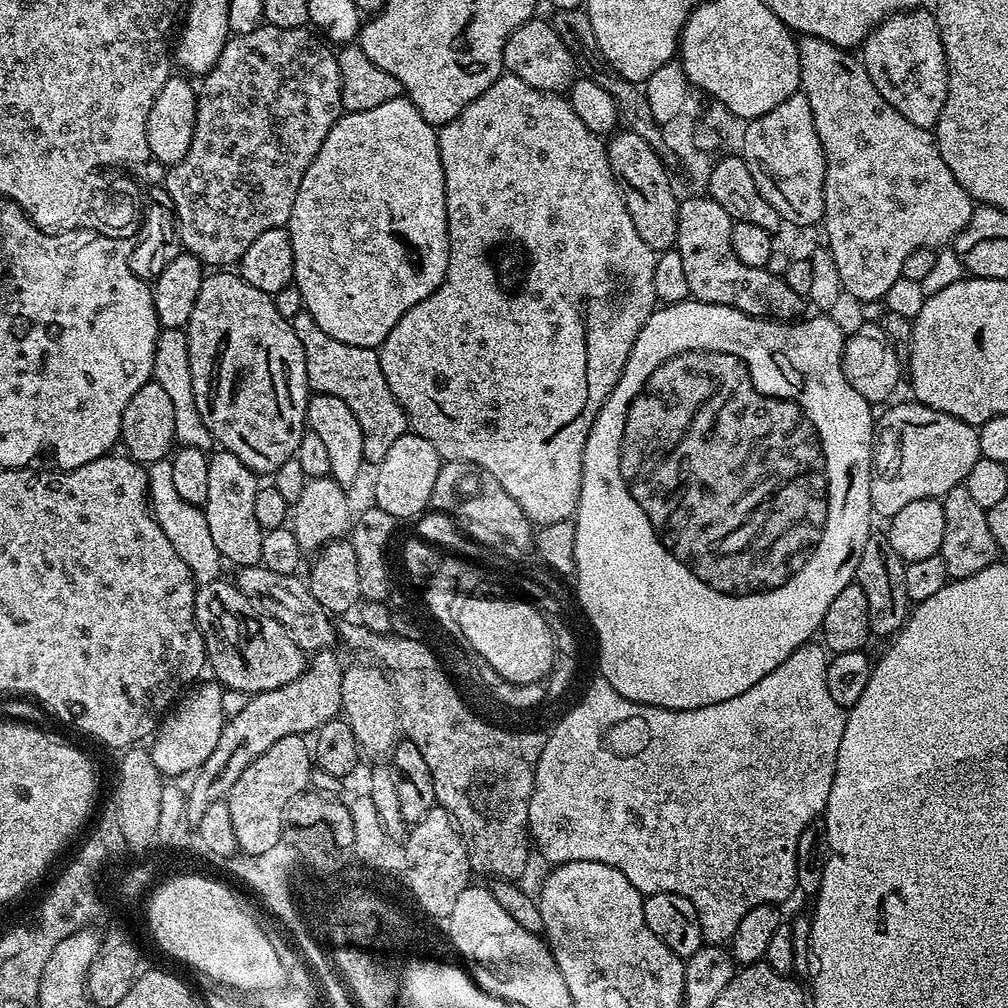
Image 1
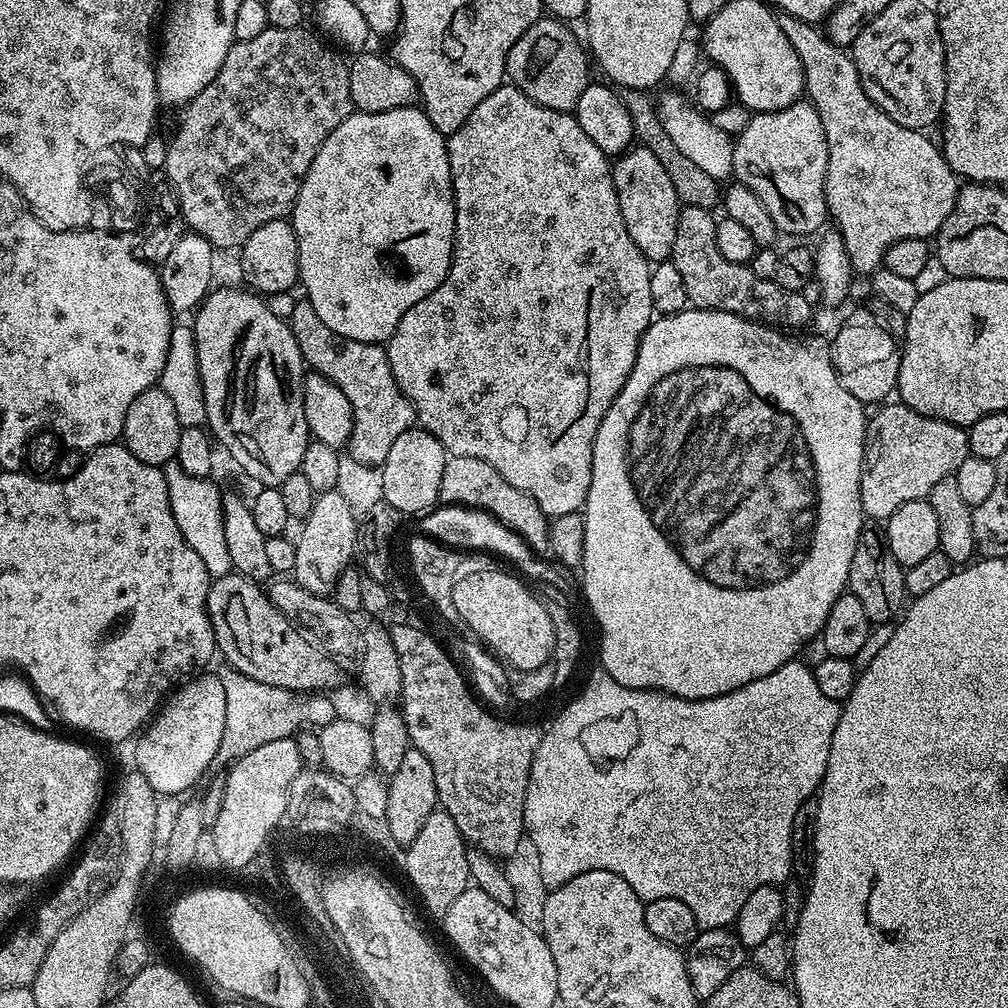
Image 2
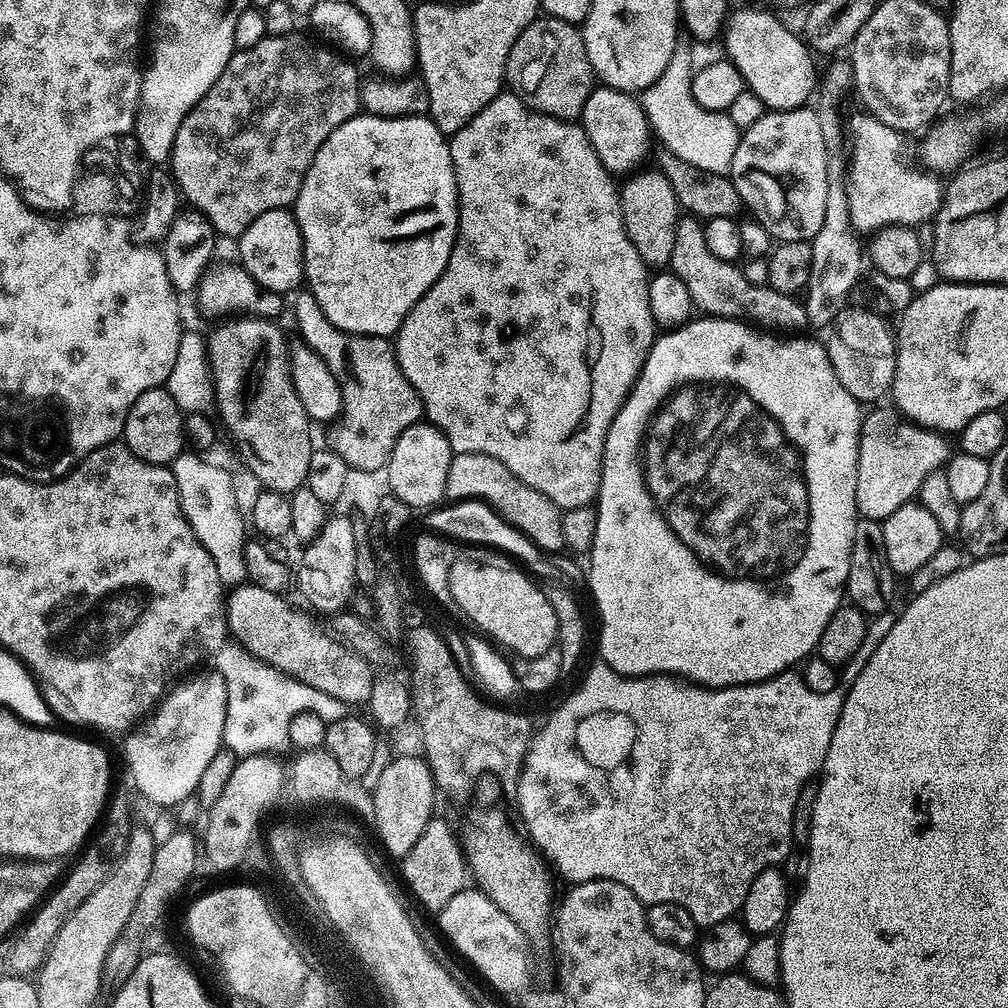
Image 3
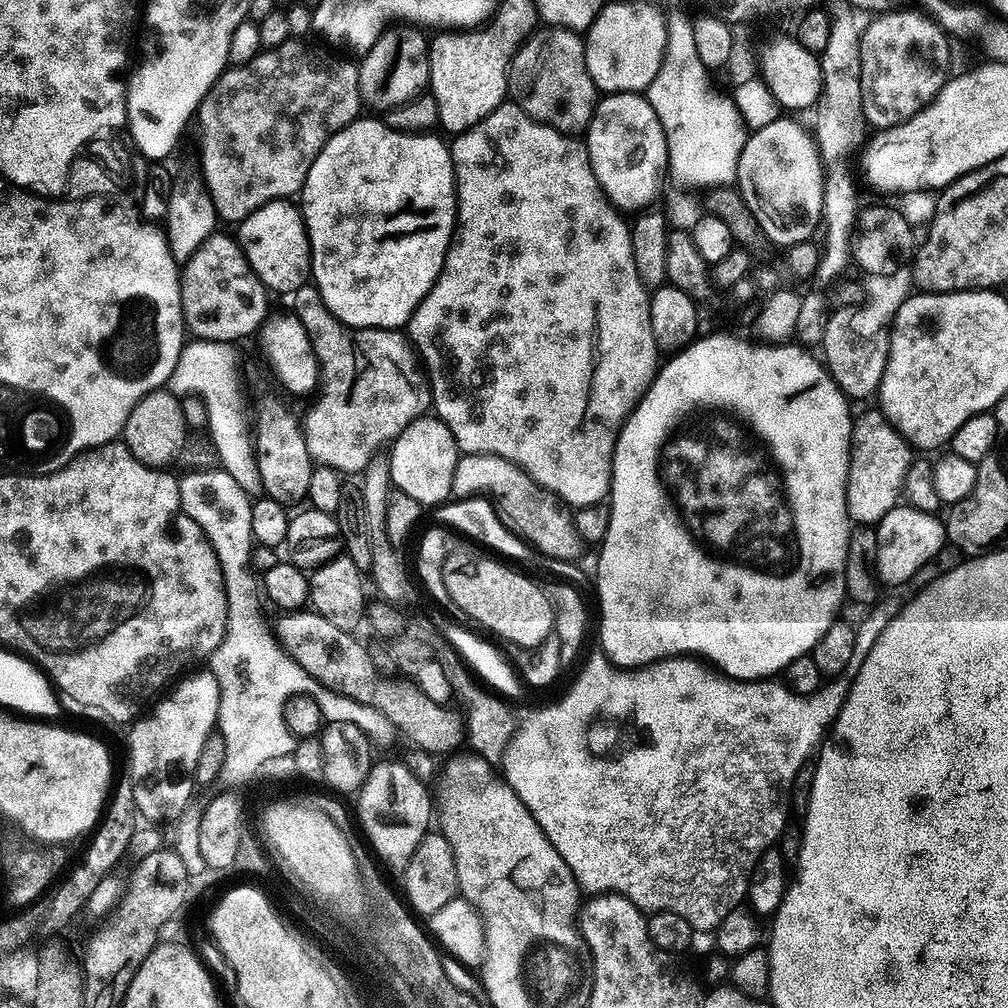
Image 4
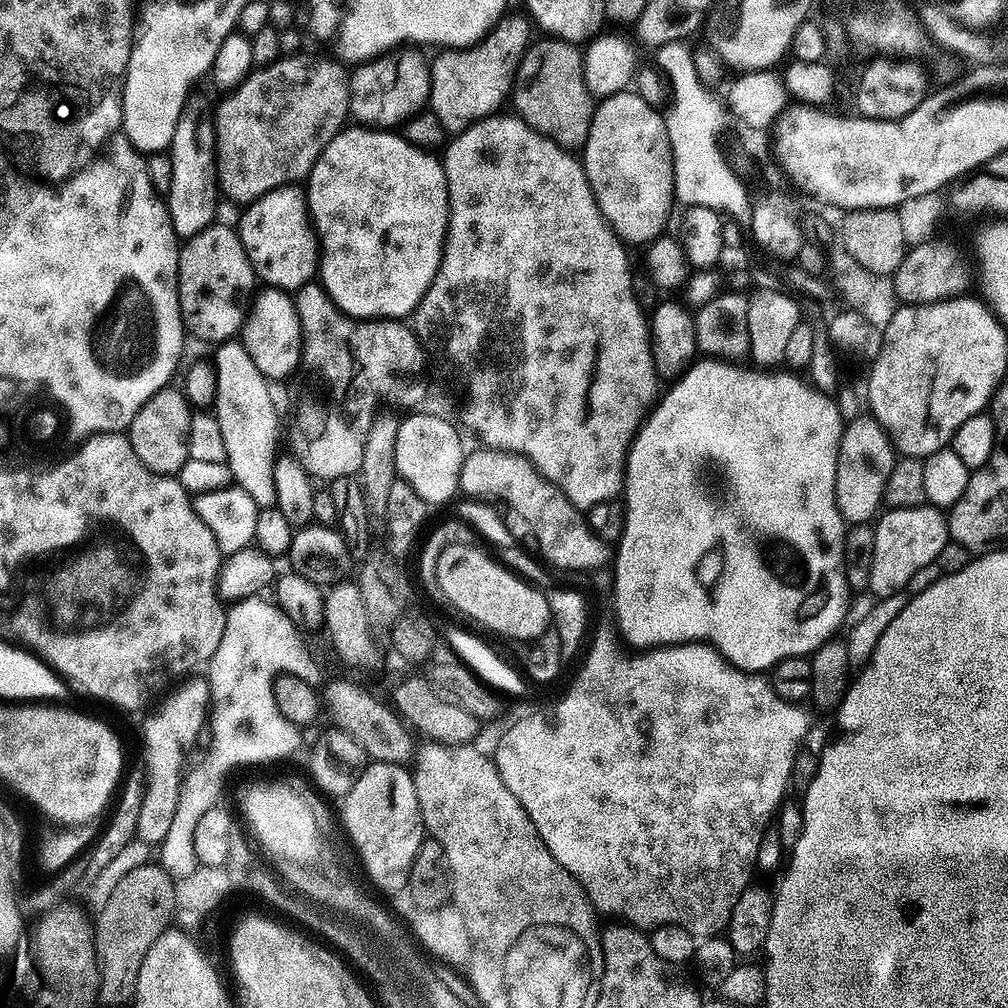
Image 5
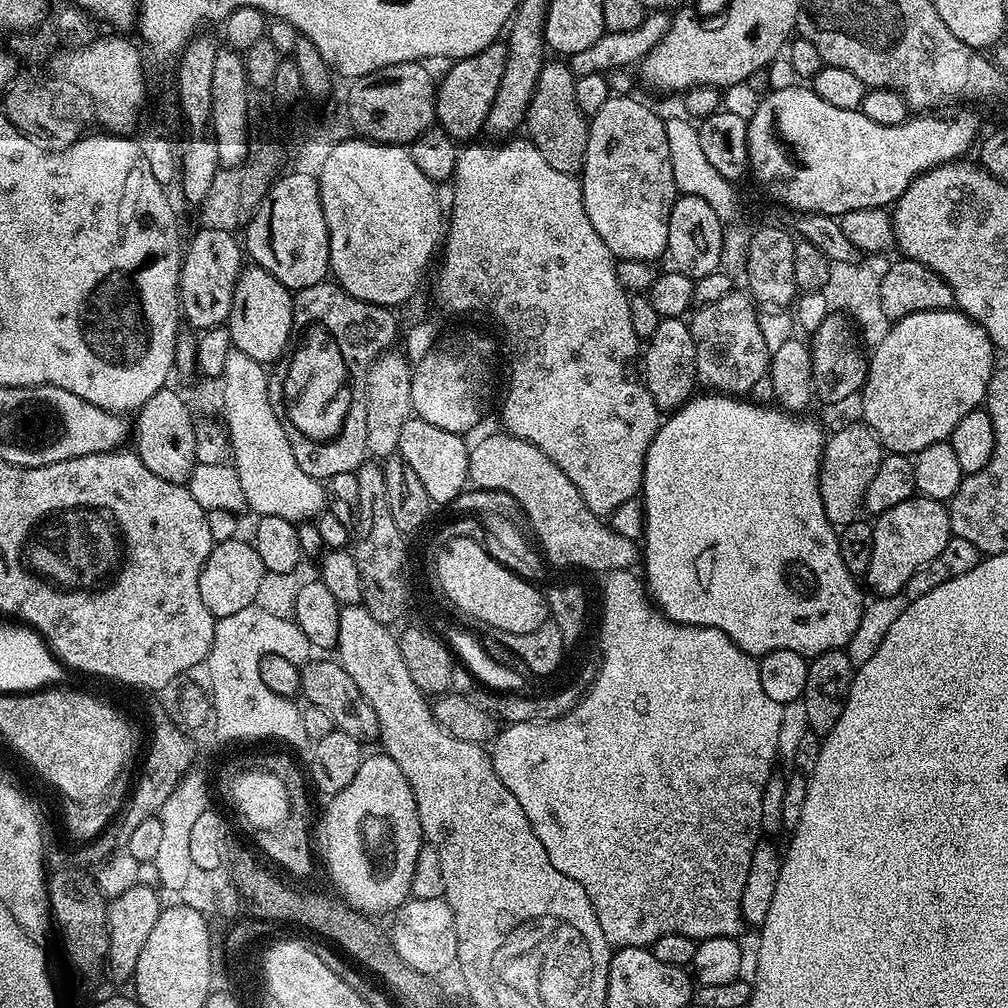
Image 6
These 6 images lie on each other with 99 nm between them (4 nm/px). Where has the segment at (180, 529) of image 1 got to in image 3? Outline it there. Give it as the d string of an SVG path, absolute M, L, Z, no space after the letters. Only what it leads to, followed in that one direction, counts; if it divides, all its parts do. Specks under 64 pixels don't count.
M185 450L170 465L178 486L182 514L190 522L198 542L202 542L210 558L214 558L214 567L218 569L218 578L221 582L225 586L239 586L248 580L244 561L246 516L245 513L244 516L240 513L240 504L236 501L236 488L232 485L231 474L203 458L203 455L195 451Z

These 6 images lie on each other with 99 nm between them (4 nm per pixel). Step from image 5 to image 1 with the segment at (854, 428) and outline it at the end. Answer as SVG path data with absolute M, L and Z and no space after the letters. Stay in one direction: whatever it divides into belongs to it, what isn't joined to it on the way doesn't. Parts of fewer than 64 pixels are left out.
M909 402L896 404L879 413L874 428L872 449L872 477L870 478L870 502L877 517L890 518L909 502L942 498L950 490L961 487L967 481L974 462L982 457L978 446L978 431L973 425L962 422L950 414L942 414L925 404Z

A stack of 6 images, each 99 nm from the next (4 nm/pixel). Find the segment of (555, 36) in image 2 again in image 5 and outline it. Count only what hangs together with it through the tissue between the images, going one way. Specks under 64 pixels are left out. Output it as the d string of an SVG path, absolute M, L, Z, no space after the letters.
M540 39L529 44L524 52L522 62L516 71L516 83L512 85L510 104L516 107L513 108L515 115L519 116L521 120L525 120L538 134L550 138L555 144L563 148L569 150L583 149L586 138L590 134L590 122L596 104L594 103L594 97L586 86L584 58L581 49L570 43L569 40Z

